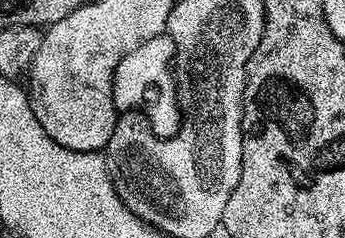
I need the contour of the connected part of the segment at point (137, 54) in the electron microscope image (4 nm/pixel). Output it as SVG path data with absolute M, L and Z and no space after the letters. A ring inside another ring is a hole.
M155 36L126 54L116 67L114 90L117 111L140 111L156 137L165 140L180 129L183 116L177 98L174 61L176 47L171 36Z

